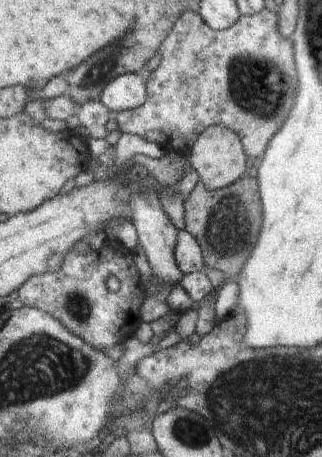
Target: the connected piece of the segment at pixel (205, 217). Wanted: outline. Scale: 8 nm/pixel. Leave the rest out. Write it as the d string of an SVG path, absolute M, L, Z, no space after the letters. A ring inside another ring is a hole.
M244 174L230 186L215 191L208 190L200 180L184 199L183 205L186 211L185 230L198 241L206 268L220 270L227 280L236 279L256 244L262 226L257 178Z

